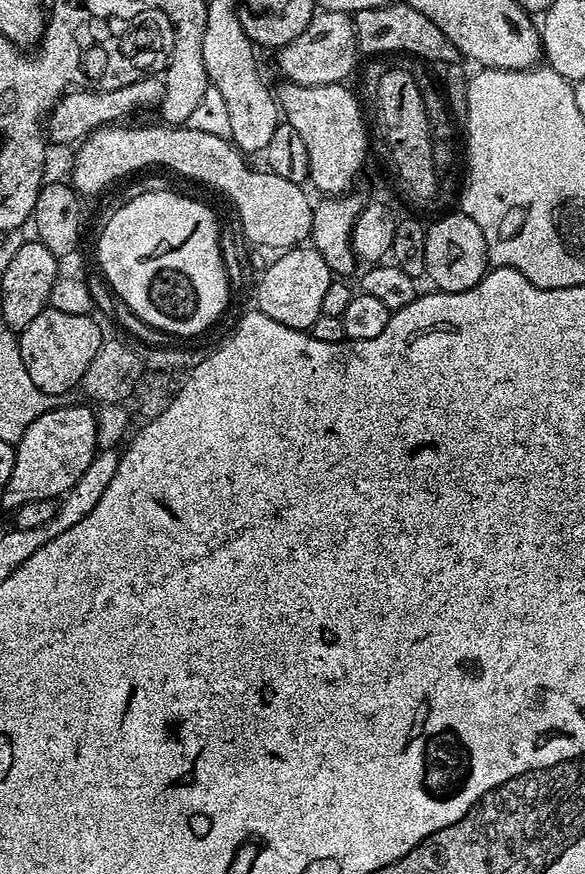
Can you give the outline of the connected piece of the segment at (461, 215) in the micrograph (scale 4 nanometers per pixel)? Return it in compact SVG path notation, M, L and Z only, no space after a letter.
M463 210L455 211L427 225L426 276L441 292L465 292L476 285L490 268L486 238L482 238L478 222Z

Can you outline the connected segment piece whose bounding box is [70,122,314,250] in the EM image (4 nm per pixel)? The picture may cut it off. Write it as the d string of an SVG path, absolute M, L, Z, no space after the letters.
M117 122L91 132L75 149L76 161L72 164L70 177L72 187L81 197L96 196L115 180L120 180L131 172L140 174L155 169L152 167L157 164L160 167L157 169L169 168L188 180L201 180L202 183L217 188L222 195L229 196L236 203L236 212L240 215L238 228L247 243L249 240L260 248L287 250L303 245L311 237L314 204L313 201L308 201L301 185L286 182L286 178L278 178L278 174L267 170L255 172L254 169L247 168L244 165L245 157L231 139L224 137L223 140L200 128L188 128L192 126L156 124L149 128L123 128L125 125Z

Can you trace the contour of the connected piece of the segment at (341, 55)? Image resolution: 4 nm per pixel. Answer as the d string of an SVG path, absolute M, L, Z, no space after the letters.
M317 11L310 26L294 38L285 48L279 49L280 72L285 81L302 86L338 84L356 68L358 47L353 17L347 12Z

